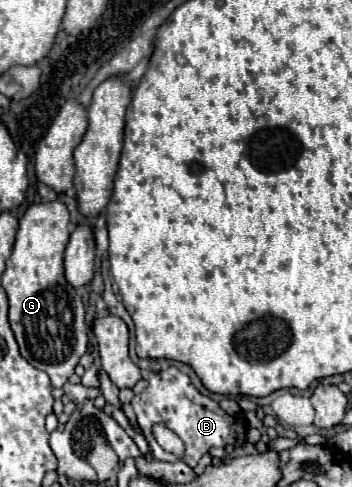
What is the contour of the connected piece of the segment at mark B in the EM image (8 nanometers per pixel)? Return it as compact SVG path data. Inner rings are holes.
M167 367L161 371L151 371L147 375L147 387L143 389L143 393L135 395L131 401L131 407L135 409L137 415L137 423L143 429L143 435L153 451L153 457L159 461L175 461L177 457L167 453L165 449L159 447L159 443L155 443L153 431L151 427L161 423L167 429L171 429L173 433L177 433L181 437L181 441L185 443L185 455L183 461L189 467L195 467L199 463L199 459L211 449L211 447L225 447L225 445L243 445L247 439L247 427L243 423L241 417L233 417L227 415L211 397L201 395L191 379L181 373L177 367Z

